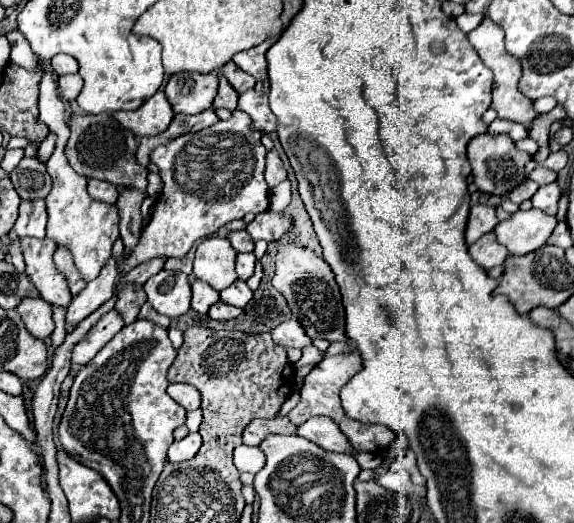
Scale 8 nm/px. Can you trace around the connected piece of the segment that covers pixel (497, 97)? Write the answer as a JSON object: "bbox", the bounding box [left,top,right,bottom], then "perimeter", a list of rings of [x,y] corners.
{"bbox":[468,17,540,129],"perimeter":[[[484,17],[484,21],[480,23],[480,27],[476,27],[470,35],[468,35],[470,43],[474,45],[474,49],[478,51],[480,59],[484,61],[486,67],[492,69],[494,73],[494,87],[492,87],[492,107],[498,111],[500,119],[508,119],[508,121],[516,121],[526,125],[526,129],[532,129],[534,119],[540,115],[534,109],[534,101],[530,101],[526,95],[520,93],[518,89],[518,81],[522,77],[522,65],[516,57],[512,57],[506,49],[504,49],[504,33],[502,29],[492,23],[488,17]]]}

